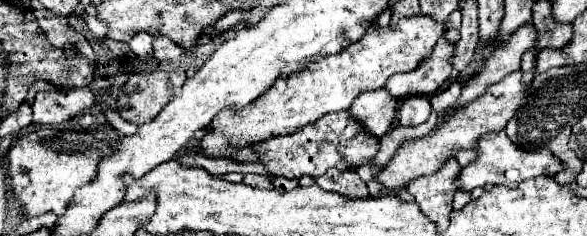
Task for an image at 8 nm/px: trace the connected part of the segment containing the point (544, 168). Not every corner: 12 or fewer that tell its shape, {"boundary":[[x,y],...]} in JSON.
{"boundary":[[505,131],[477,143],[477,161],[455,181],[463,191],[517,187],[567,169],[551,151],[525,151]]}

